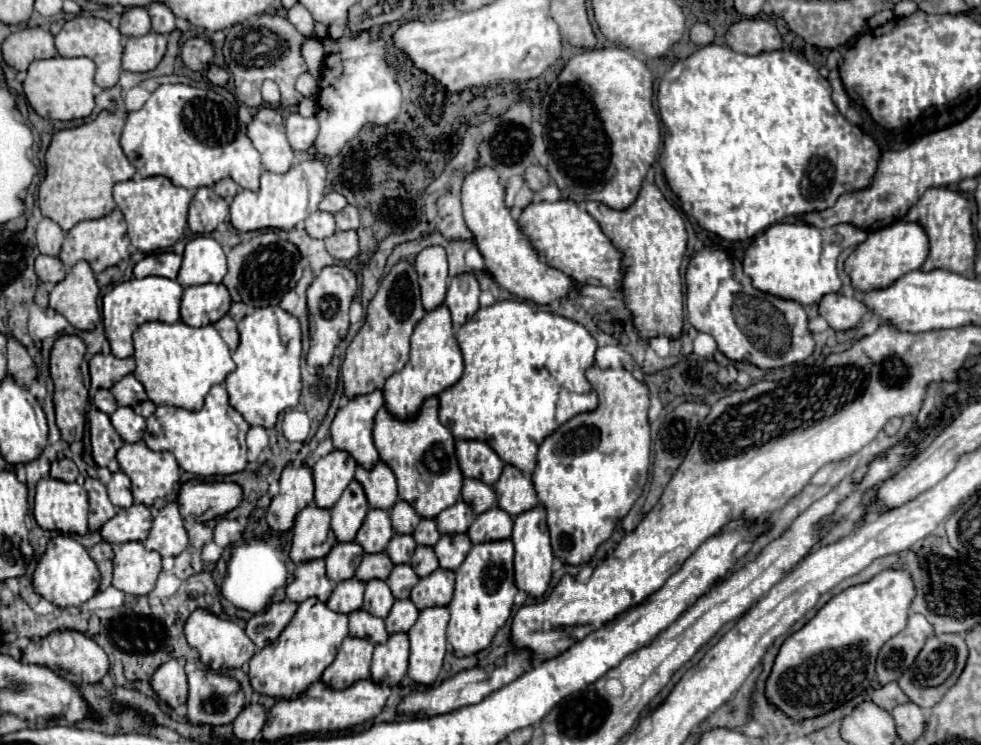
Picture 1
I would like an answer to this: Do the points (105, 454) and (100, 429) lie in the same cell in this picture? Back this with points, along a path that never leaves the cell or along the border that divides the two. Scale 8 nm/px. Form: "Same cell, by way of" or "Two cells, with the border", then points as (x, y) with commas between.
Same cell, by way of (94, 437)

